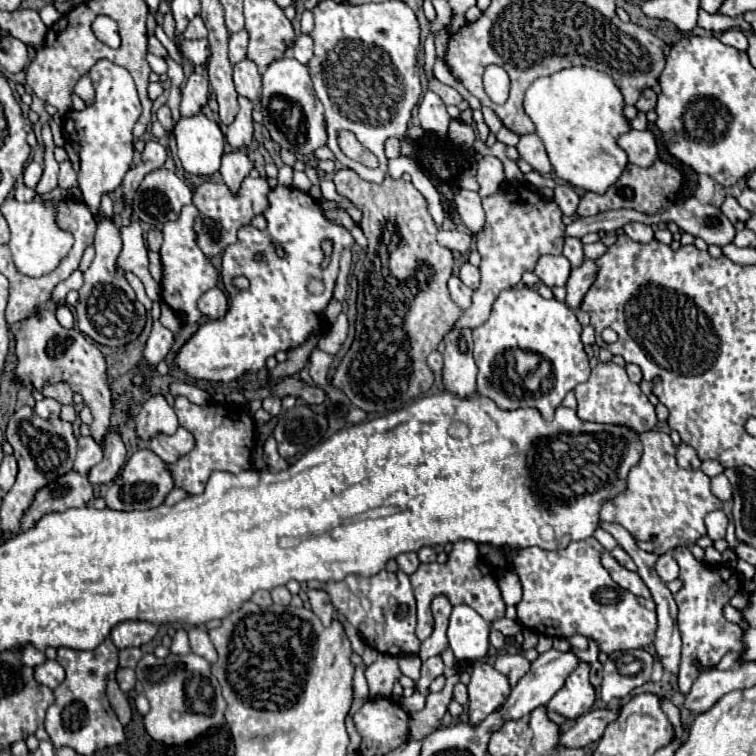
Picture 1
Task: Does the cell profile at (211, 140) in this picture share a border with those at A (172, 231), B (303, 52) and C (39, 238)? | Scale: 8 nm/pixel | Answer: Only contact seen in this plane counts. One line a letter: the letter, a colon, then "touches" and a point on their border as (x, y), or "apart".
A: apart
B: apart
C: apart

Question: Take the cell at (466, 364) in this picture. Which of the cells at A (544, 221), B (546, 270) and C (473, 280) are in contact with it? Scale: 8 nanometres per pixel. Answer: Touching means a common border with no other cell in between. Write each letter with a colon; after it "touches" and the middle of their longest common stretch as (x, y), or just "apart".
A: touches (463, 328)
B: apart
C: apart

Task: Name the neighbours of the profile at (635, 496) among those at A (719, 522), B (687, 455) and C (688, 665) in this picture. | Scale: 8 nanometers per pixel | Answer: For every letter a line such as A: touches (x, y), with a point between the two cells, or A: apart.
A: touches (706, 515)
B: touches (680, 465)
C: touches (679, 546)

